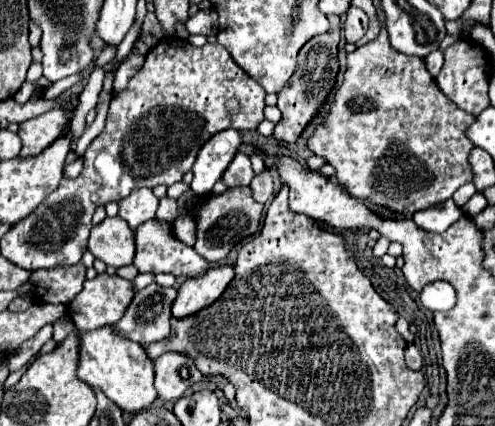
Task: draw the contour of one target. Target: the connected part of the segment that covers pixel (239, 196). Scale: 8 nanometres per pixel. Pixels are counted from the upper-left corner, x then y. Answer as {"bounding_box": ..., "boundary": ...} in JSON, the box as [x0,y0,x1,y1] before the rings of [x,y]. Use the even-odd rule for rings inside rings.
{"bounding_box":[194,186,264,262],"boundary":[[[242,186],[242,188],[226,190],[220,196],[208,194],[204,202],[196,204],[196,210],[198,210],[198,214],[196,214],[198,238],[196,238],[194,248],[208,262],[220,262],[222,258],[226,258],[226,254],[234,246],[238,246],[240,242],[244,242],[246,238],[250,238],[250,236],[254,236],[258,232],[260,222],[262,222],[264,206],[250,196],[248,186]]]}

